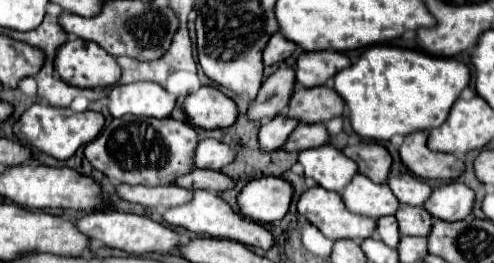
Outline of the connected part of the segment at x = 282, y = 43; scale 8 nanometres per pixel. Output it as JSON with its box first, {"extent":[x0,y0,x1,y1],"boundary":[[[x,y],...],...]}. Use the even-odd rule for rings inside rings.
{"extent":[264,32,298,66],"boundary":[[[276,32],[268,46],[264,48],[264,64],[266,66],[272,66],[272,64],[278,64],[278,62],[284,62],[284,52],[286,52],[286,60],[294,54],[298,46],[292,44],[292,40],[286,40],[284,36],[280,36],[280,32]]]}

